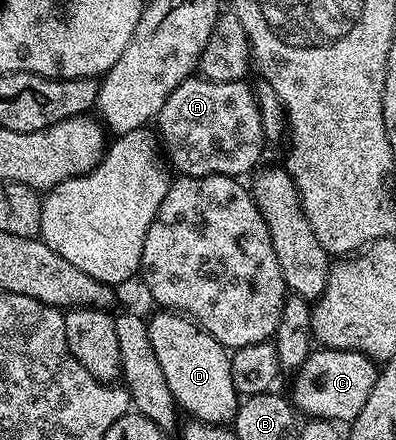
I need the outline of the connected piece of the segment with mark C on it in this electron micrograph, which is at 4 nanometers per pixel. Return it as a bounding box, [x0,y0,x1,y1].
[291,348,378,423]

